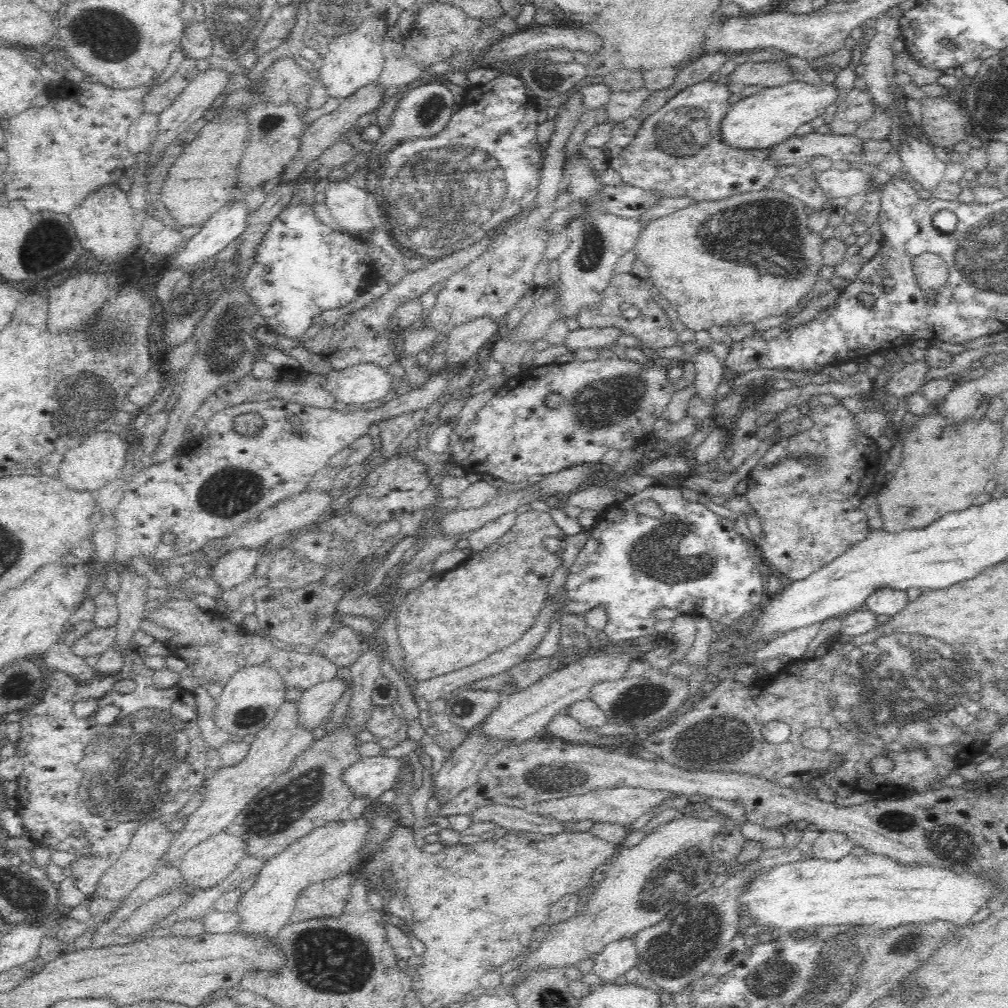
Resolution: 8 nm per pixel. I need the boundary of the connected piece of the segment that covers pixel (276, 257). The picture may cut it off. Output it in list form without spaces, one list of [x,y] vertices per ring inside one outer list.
[[[305,204],[289,205],[272,221],[268,234],[264,236],[255,262],[248,276],[241,277],[239,284],[257,305],[258,314],[266,319],[266,327],[277,335],[300,338],[312,328],[312,319],[323,311],[343,308],[364,294],[378,280],[374,261],[368,258],[368,249],[357,235],[340,232],[323,224],[312,207]]]

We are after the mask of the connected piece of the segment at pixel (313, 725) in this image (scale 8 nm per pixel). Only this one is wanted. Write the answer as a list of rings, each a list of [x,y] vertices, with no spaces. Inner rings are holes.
[[[336,677],[319,682],[297,695],[298,725],[315,731],[322,727],[333,713],[335,703],[346,690],[346,682]]]

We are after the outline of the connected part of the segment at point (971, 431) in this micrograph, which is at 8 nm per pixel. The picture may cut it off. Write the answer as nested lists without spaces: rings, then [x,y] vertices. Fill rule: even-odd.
[[[933,410],[916,419],[903,440],[900,466],[881,491],[874,493],[882,515],[882,528],[890,533],[922,528],[948,512],[972,506],[970,502],[974,502],[974,498],[986,490],[988,480],[994,478],[994,462],[1004,446],[1001,424],[985,416],[953,422]]]

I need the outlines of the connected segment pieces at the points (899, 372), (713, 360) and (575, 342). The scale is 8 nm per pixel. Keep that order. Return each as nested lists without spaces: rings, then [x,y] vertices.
[[[924,359],[900,365],[893,371],[890,380],[886,383],[888,394],[900,399],[908,394],[919,392],[925,384],[928,371],[928,363]]]
[[[710,347],[697,351],[693,357],[696,367],[695,386],[700,399],[713,399],[717,395],[717,388],[722,381],[724,365]]]
[[[614,326],[578,328],[569,332],[564,345],[572,352],[582,348],[599,350],[616,345],[620,335],[622,331]]]

